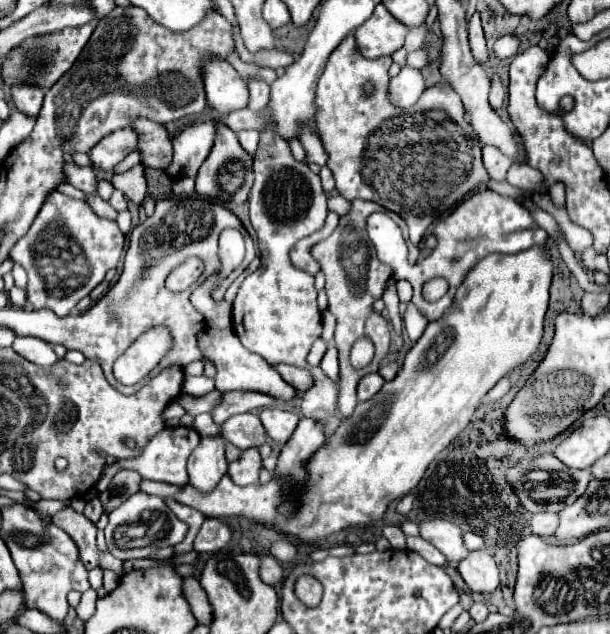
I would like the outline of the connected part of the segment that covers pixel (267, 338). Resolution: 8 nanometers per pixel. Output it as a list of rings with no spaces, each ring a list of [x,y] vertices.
[[[272,123],[260,131],[260,143],[258,143],[258,149],[254,155],[254,185],[252,185],[248,201],[250,201],[250,223],[258,235],[260,267],[256,273],[252,273],[244,279],[244,283],[240,285],[238,295],[234,299],[234,311],[232,311],[234,333],[238,335],[238,339],[242,341],[242,345],[248,351],[258,353],[270,365],[288,363],[288,365],[294,365],[300,369],[314,371],[314,367],[310,367],[306,361],[312,343],[322,333],[322,321],[320,321],[322,315],[316,307],[314,277],[300,271],[300,269],[294,269],[290,259],[288,259],[288,251],[292,249],[292,245],[296,241],[316,233],[324,225],[324,219],[328,215],[326,195],[322,191],[320,177],[310,171],[308,163],[296,161],[292,157],[288,141],[274,131]]]

